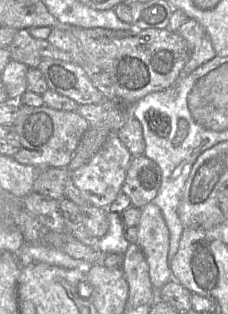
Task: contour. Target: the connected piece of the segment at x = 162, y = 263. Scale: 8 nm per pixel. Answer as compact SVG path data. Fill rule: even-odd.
M152 202L141 208L137 245L149 266L149 277L155 291L172 279L168 252L170 232L161 209Z

